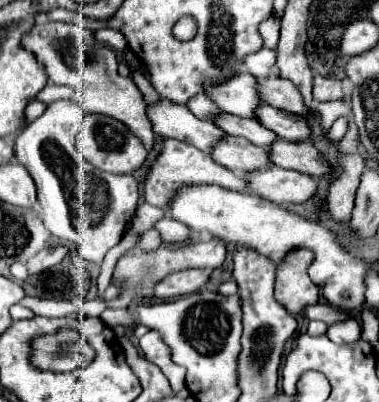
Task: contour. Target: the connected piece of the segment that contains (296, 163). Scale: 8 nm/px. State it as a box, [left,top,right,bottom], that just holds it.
[270,139,332,177]

